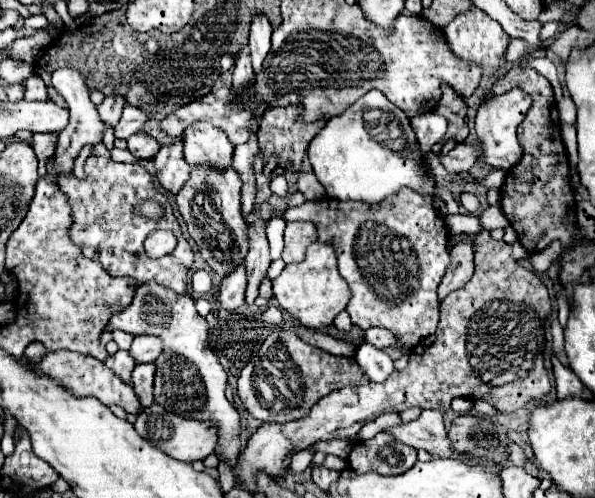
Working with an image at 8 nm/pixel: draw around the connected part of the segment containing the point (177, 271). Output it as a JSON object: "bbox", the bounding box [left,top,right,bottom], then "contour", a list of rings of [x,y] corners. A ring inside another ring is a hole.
{"bbox":[60,143,194,293],"contour":[[[102,143],[94,145],[92,155],[86,159],[84,171],[88,177],[86,181],[78,181],[74,175],[60,177],[60,187],[70,199],[72,215],[80,217],[80,221],[76,221],[70,231],[70,237],[74,239],[74,243],[84,247],[86,257],[98,259],[112,277],[128,275],[136,281],[136,285],[142,285],[144,281],[156,281],[160,285],[166,285],[174,291],[184,293],[186,273],[194,263],[194,251],[192,251],[192,245],[182,237],[180,225],[172,215],[170,203],[166,201],[164,195],[156,191],[154,177],[140,165],[126,165],[126,163],[112,161],[110,151]],[[144,201],[156,201],[162,207],[162,217],[148,219],[142,213],[138,213],[136,205]],[[156,229],[172,231],[178,239],[178,245],[172,253],[152,259],[144,251],[144,241]]]}

